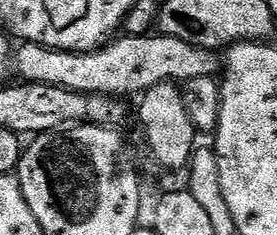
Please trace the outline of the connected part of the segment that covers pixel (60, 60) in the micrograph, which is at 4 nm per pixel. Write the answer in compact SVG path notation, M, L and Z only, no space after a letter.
M163 34L154 37L122 36L89 52L49 50L46 46L22 44L16 50L16 74L26 84L59 86L77 94L100 94L122 100L125 94L141 96L165 82L185 84L194 78L214 78L219 73L220 58L215 51L201 50L198 46Z

